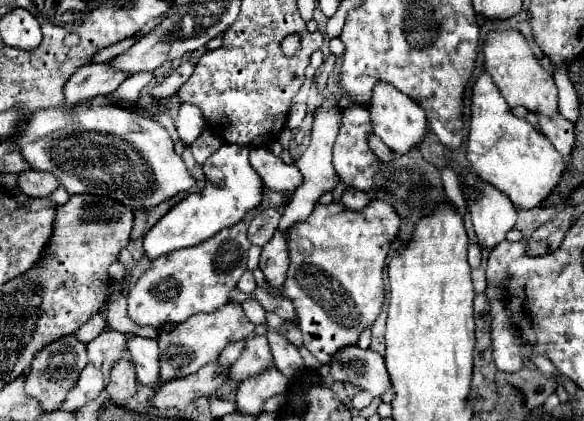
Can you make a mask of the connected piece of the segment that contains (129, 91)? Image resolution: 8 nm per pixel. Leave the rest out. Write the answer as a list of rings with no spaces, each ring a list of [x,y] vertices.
[[[150,72],[144,74],[134,74],[130,76],[110,98],[116,98],[116,94],[120,94],[120,98],[132,98],[132,102],[136,102],[136,98],[140,98],[140,90],[152,80],[154,76]]]

